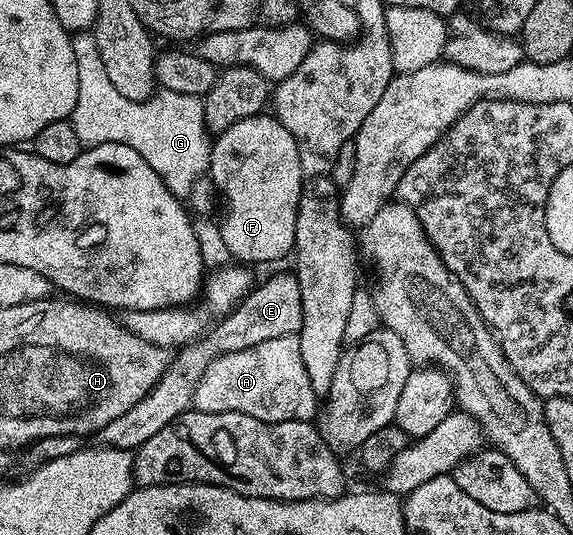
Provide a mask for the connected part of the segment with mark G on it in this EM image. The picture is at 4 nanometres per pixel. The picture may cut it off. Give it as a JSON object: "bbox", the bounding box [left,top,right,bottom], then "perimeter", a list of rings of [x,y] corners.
{"bbox":[70,30,212,198],"perimeter":[[[91,30],[75,32],[72,44],[78,64],[78,98],[70,121],[81,144],[129,145],[142,154],[143,160],[159,173],[177,198],[187,198],[193,185],[211,168],[212,141],[205,125],[203,98],[162,89],[146,101],[133,101],[111,84]]]}

